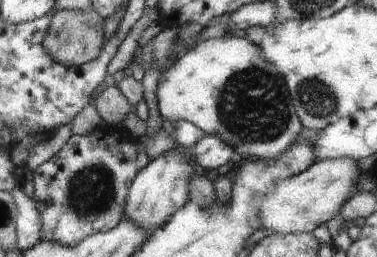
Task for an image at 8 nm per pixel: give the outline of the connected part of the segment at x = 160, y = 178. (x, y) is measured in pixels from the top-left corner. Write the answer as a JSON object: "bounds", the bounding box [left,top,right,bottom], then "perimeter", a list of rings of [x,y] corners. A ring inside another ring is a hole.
{"bounds":[124,149,194,235],"perimeter":[[[177,149],[163,153],[140,169],[140,174],[131,184],[124,215],[134,224],[140,225],[149,235],[170,222],[171,216],[190,199],[190,180],[194,172],[190,164],[192,158],[188,157]]]}

